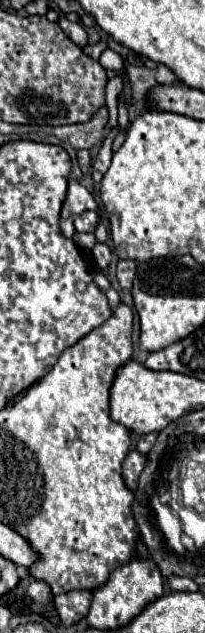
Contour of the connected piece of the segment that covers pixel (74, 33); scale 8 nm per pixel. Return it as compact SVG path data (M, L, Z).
M62 23L62 29L78 47L86 47L86 31L80 23Z

